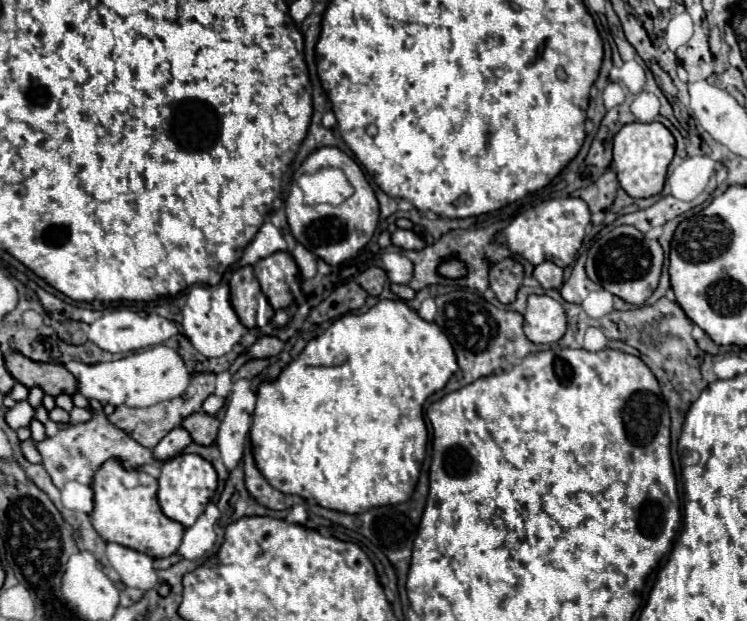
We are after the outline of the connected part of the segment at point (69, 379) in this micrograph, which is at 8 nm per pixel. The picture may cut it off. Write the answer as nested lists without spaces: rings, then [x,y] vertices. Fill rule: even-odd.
[[[7,353],[5,355],[7,369],[11,375],[25,387],[41,387],[47,395],[73,395],[77,391],[77,381],[61,363],[39,363],[31,361],[23,353]],[[59,385],[59,391],[57,391]]]

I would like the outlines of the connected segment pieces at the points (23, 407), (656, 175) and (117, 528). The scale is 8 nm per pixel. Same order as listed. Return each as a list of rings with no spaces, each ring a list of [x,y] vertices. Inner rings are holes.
[[[17,401],[5,415],[5,421],[11,429],[19,429],[19,427],[27,427],[31,423],[35,415],[35,409],[29,405],[29,401]]]
[[[653,121],[653,123],[629,123],[621,127],[621,131],[613,139],[613,165],[621,189],[631,197],[651,197],[661,193],[673,153],[675,137],[665,125]]]
[[[109,459],[97,469],[91,489],[95,497],[89,517],[95,531],[105,541],[131,547],[153,559],[169,557],[179,549],[185,529],[181,523],[163,515],[157,503],[157,479],[137,469],[125,469],[119,459]]]

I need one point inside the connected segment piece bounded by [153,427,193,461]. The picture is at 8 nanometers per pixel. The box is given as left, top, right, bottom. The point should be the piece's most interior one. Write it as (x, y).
(175, 441)

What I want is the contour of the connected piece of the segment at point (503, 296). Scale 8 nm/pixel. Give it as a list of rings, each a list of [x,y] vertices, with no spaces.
[[[507,257],[499,263],[493,263],[491,265],[491,271],[489,271],[489,287],[493,289],[495,297],[509,305],[515,301],[515,295],[517,295],[517,289],[521,287],[521,281],[523,281],[523,267]]]

